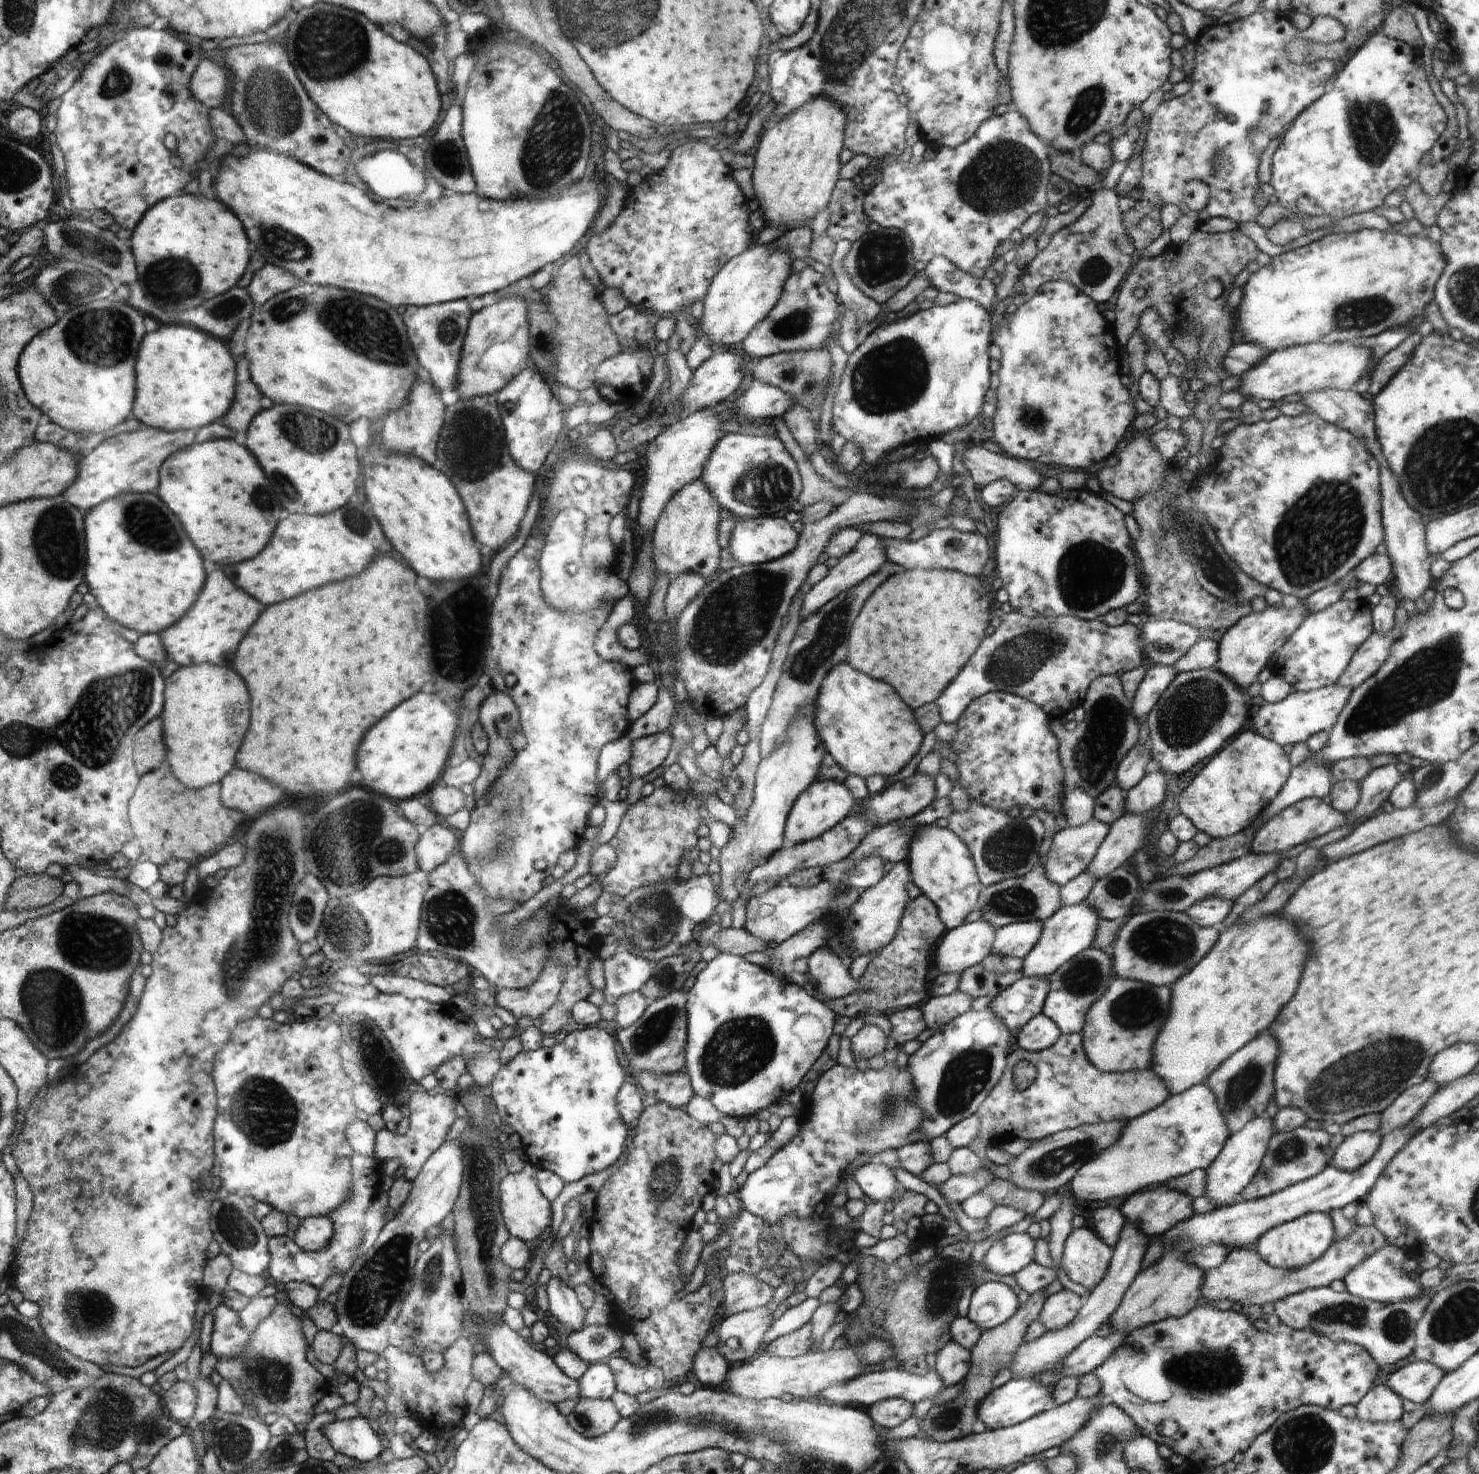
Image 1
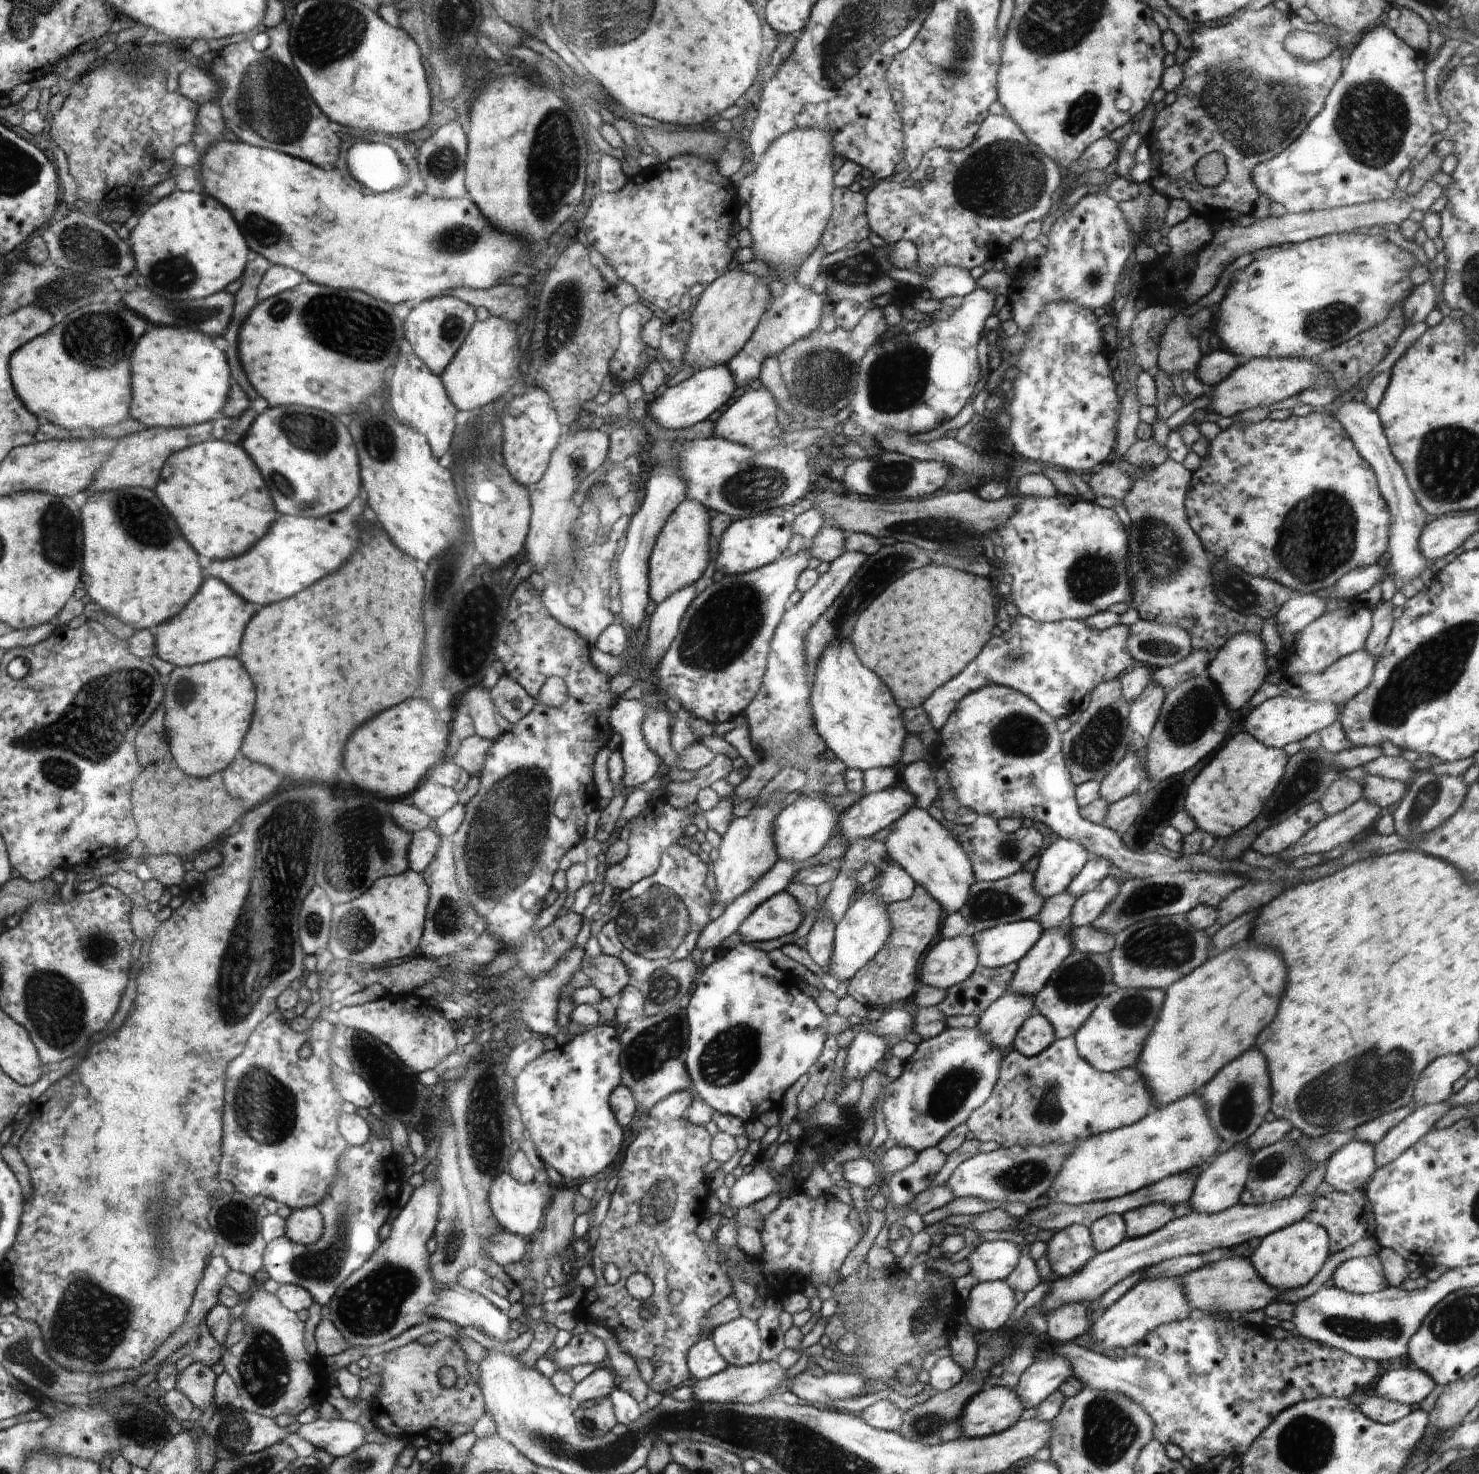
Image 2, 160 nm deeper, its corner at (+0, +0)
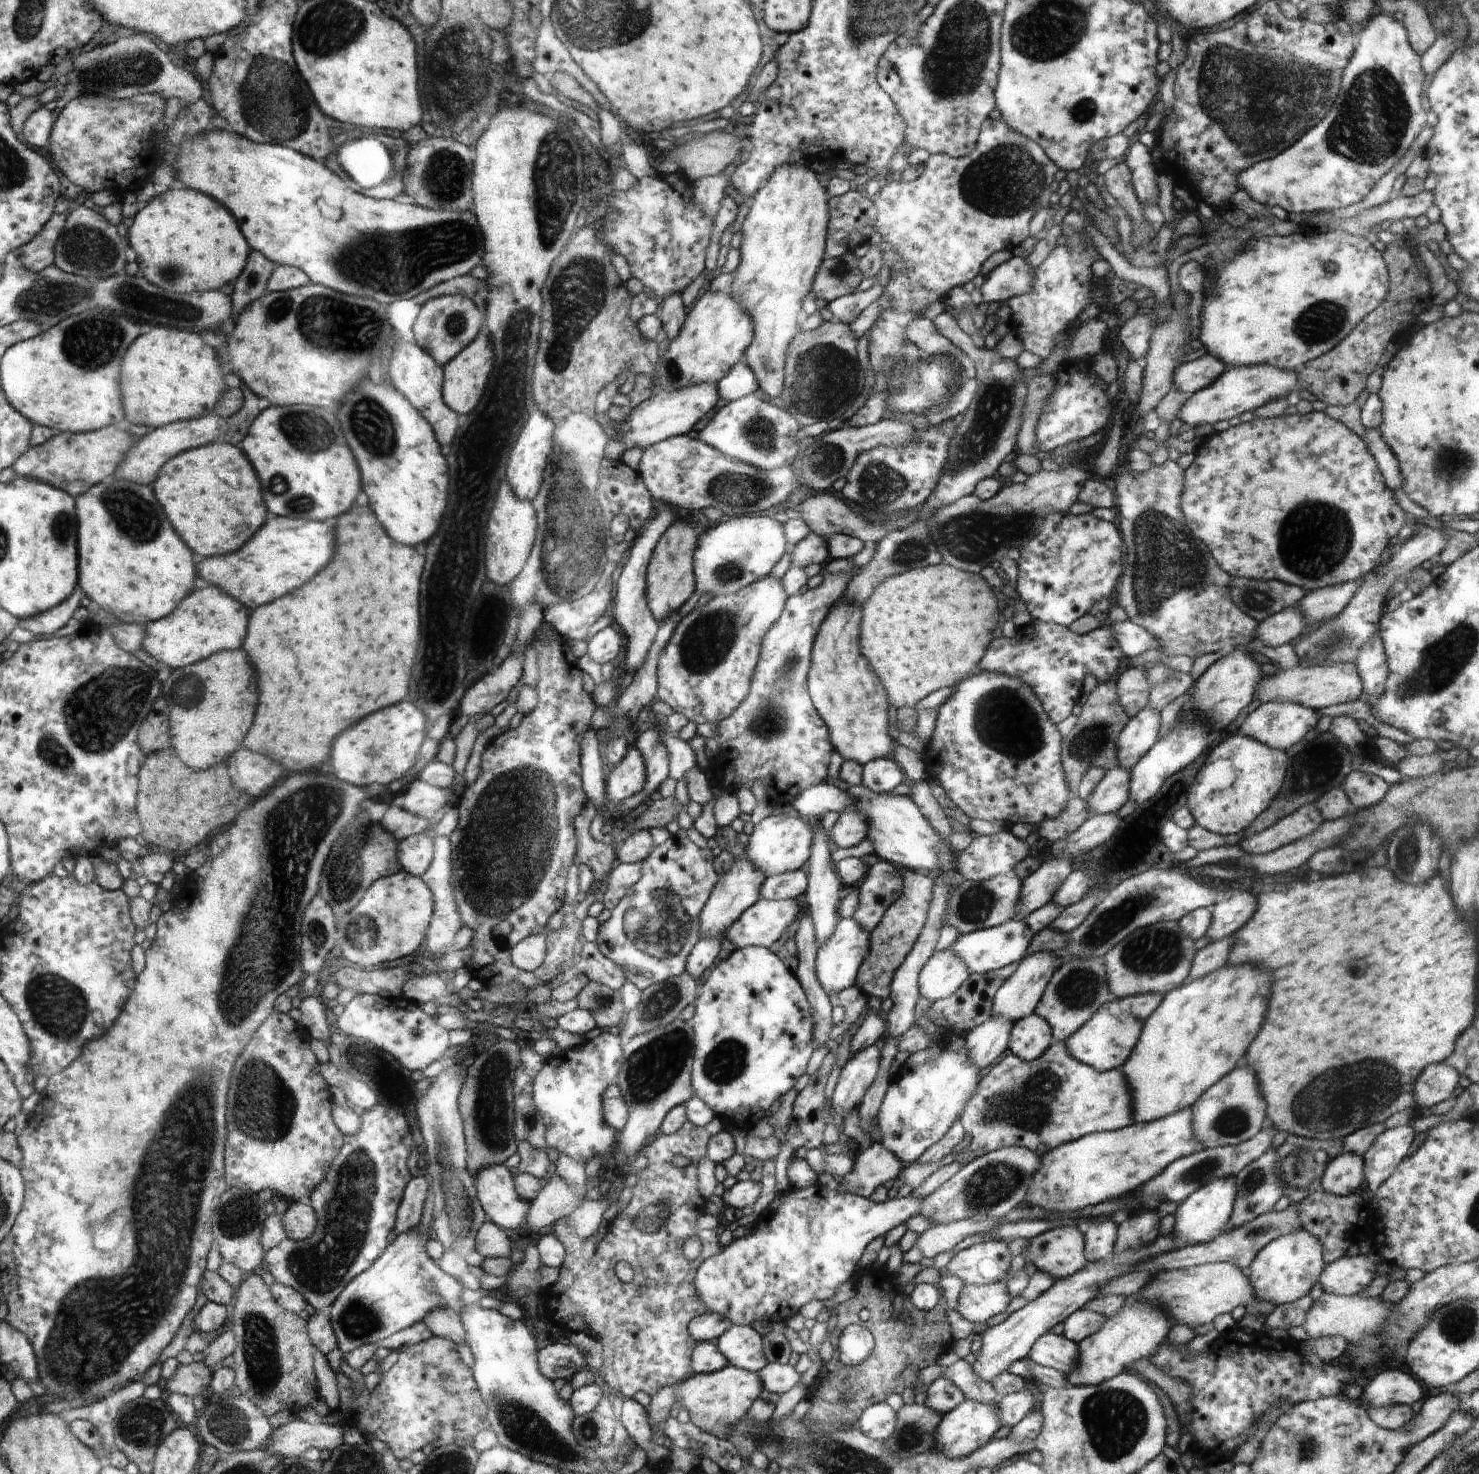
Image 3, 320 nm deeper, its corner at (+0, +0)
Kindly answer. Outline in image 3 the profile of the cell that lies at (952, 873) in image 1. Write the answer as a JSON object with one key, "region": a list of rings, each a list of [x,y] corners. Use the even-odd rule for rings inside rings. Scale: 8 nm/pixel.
{"region":[[[864,785],[849,786],[846,791],[854,800],[847,810],[854,809],[867,817],[866,839],[873,842],[874,854],[902,869],[928,870],[933,878],[946,869],[951,874],[956,870],[956,858],[945,854],[940,837],[910,797],[877,793]]]}

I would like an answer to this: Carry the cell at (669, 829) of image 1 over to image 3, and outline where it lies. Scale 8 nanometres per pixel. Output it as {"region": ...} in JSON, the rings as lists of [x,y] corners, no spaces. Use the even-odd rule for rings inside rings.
{"region":[[[616,863],[610,871],[608,878],[608,886],[606,896],[602,898],[602,902],[606,908],[610,908],[624,897],[626,890],[630,890],[640,880],[642,870],[640,865],[634,863],[619,864]]]}

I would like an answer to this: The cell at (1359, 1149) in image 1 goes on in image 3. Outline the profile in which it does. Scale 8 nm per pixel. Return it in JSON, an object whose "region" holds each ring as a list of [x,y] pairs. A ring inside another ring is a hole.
{"region":[[[1343,1152],[1326,1165],[1321,1185],[1327,1193],[1346,1196],[1365,1188],[1363,1155]]]}

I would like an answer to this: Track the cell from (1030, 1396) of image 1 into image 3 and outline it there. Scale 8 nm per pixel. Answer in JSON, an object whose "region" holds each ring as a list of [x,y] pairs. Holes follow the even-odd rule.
{"region":[[[965,1399],[956,1408],[943,1415],[940,1426],[936,1428],[934,1449],[940,1450],[948,1458],[962,1458],[962,1456],[972,1454],[972,1451],[990,1441],[1001,1428],[996,1405],[996,1403],[986,1404],[986,1402],[978,1402],[978,1400]]]}

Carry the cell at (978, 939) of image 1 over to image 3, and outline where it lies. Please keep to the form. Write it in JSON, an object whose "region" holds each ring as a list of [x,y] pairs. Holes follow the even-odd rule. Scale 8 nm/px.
{"region":[[[948,949],[936,952],[919,972],[920,995],[931,1003],[952,996],[968,978],[967,966]]]}

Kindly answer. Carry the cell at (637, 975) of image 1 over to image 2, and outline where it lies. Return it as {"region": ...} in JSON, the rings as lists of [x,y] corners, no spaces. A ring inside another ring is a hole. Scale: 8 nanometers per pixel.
{"region":[[[602,953],[596,958],[586,956],[581,970],[590,978],[591,985],[602,994],[602,997],[613,1001],[633,983],[627,964],[611,955]]]}

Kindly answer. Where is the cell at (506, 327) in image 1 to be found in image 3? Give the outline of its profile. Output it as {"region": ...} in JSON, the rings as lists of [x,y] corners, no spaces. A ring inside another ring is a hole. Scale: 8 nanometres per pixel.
{"region":[[[484,329],[444,366],[443,399],[456,414],[466,416],[482,400],[485,386],[494,368],[495,352],[490,334]]]}

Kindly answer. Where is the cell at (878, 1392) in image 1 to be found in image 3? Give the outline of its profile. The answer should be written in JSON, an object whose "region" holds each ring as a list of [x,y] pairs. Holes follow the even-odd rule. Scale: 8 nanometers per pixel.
{"region":[[[778,1362],[766,1363],[757,1374],[763,1383],[763,1390],[774,1394],[784,1394],[804,1380],[804,1374],[800,1374],[793,1366]]]}

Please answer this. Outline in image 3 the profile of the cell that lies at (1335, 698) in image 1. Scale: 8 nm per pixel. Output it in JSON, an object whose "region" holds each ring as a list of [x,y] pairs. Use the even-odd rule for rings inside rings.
{"region":[[[1277,701],[1261,703],[1252,714],[1248,714],[1248,718],[1240,725],[1240,733],[1269,748],[1286,751],[1302,741],[1304,736],[1318,725],[1321,716],[1318,710],[1305,708],[1302,704]]]}

